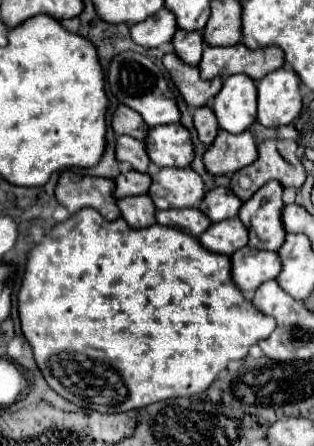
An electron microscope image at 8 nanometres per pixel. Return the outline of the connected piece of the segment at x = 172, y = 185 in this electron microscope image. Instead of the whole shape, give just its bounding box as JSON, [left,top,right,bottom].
[150,168,204,210]

